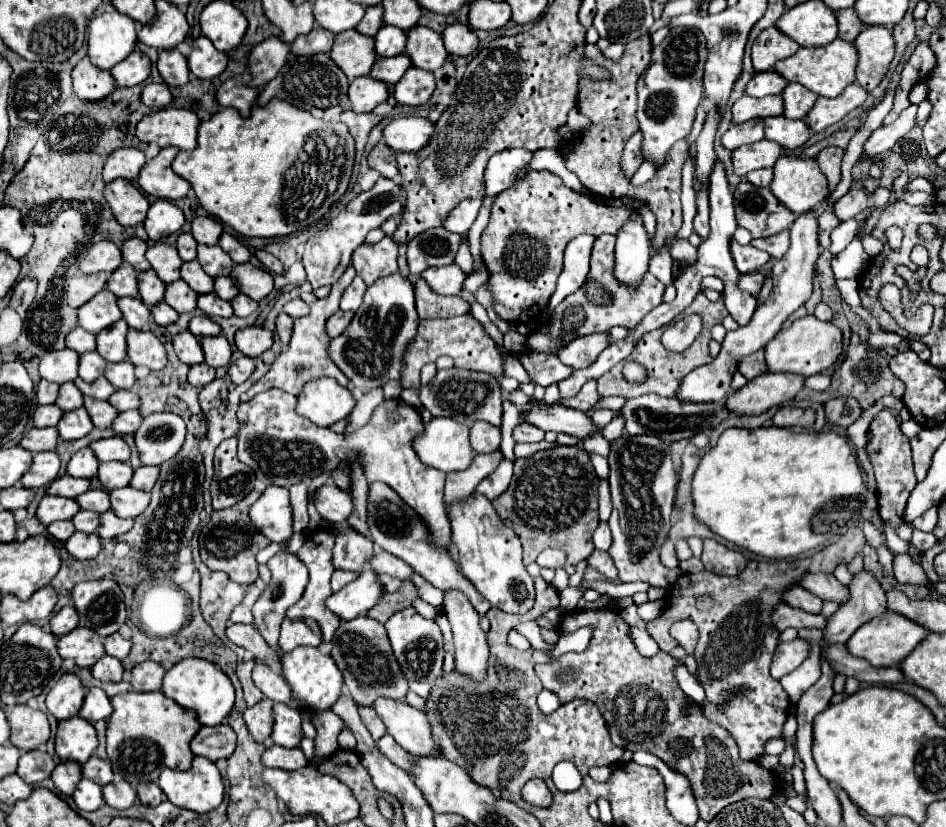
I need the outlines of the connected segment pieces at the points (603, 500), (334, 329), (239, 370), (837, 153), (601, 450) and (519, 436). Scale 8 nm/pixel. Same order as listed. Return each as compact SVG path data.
M600 479L598 483L598 505L600 505L600 521L608 521L612 503L610 503L610 491L608 491L608 479Z
M336 311L326 323L326 333L330 337L338 337L348 327L348 323L352 321L352 315L354 315L352 311Z
M240 357L236 363L232 363L228 367L228 377L230 377L232 383L240 385L252 375L252 371L254 371L254 361L248 359L248 357Z
M826 147L816 157L818 167L826 175L828 185L830 185L832 191L836 189L836 185L840 181L840 161L842 161L842 155L844 155L844 151L840 147Z
M588 435L588 439L582 439L582 447L586 451L592 451L592 453L598 453L602 457L608 455L610 451L610 443L602 437L602 435Z
M518 425L514 429L514 439L516 441L524 441L524 443L532 443L532 441L542 441L544 439L544 431L532 427L532 425Z

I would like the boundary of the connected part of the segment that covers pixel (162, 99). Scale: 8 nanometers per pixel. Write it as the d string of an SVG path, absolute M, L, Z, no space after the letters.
M148 83L142 91L142 101L148 105L148 107L154 107L154 109L164 109L170 105L172 101L172 93L168 89L166 83Z

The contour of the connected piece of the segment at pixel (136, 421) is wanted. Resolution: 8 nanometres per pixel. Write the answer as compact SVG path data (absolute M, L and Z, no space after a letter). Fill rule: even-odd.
M124 411L124 413L118 413L118 417L112 423L112 429L116 431L116 435L126 435L136 431L140 423L142 423L142 417L138 411Z

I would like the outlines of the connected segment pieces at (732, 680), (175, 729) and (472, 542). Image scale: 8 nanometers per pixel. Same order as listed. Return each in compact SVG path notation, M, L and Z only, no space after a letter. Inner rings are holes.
M856 527L838 543L828 545L812 557L792 561L748 561L748 567L738 577L724 577L712 571L682 575L668 591L668 601L662 615L646 625L650 637L660 649L664 649L676 645L668 633L672 623L682 619L696 623L700 631L700 639L694 649L694 659L698 663L696 677L706 691L706 699L698 707L704 717L724 727L736 739L742 759L752 761L764 755L766 741L776 737L784 739L782 727L788 717L790 701L780 681L772 679L768 673L772 653L778 643L778 631L770 623L772 607L782 601L780 597L784 587L794 585L804 573L832 573L840 561L850 563L856 553L864 555L868 569L872 569L876 577L882 575L876 551L866 543L862 529ZM700 595L714 599L714 607L710 611L700 611L696 607L696 599Z
M122 693L112 697L114 713L108 721L108 759L112 771L122 775L128 783L132 777L138 781L158 781L162 769L188 771L194 755L190 741L202 727L192 711L180 711L172 699L158 693Z
M468 495L468 499L452 501L448 507L452 525L452 543L458 551L460 571L472 585L504 613L528 613L534 607L534 579L522 563L522 545L518 535L502 523L486 495Z

